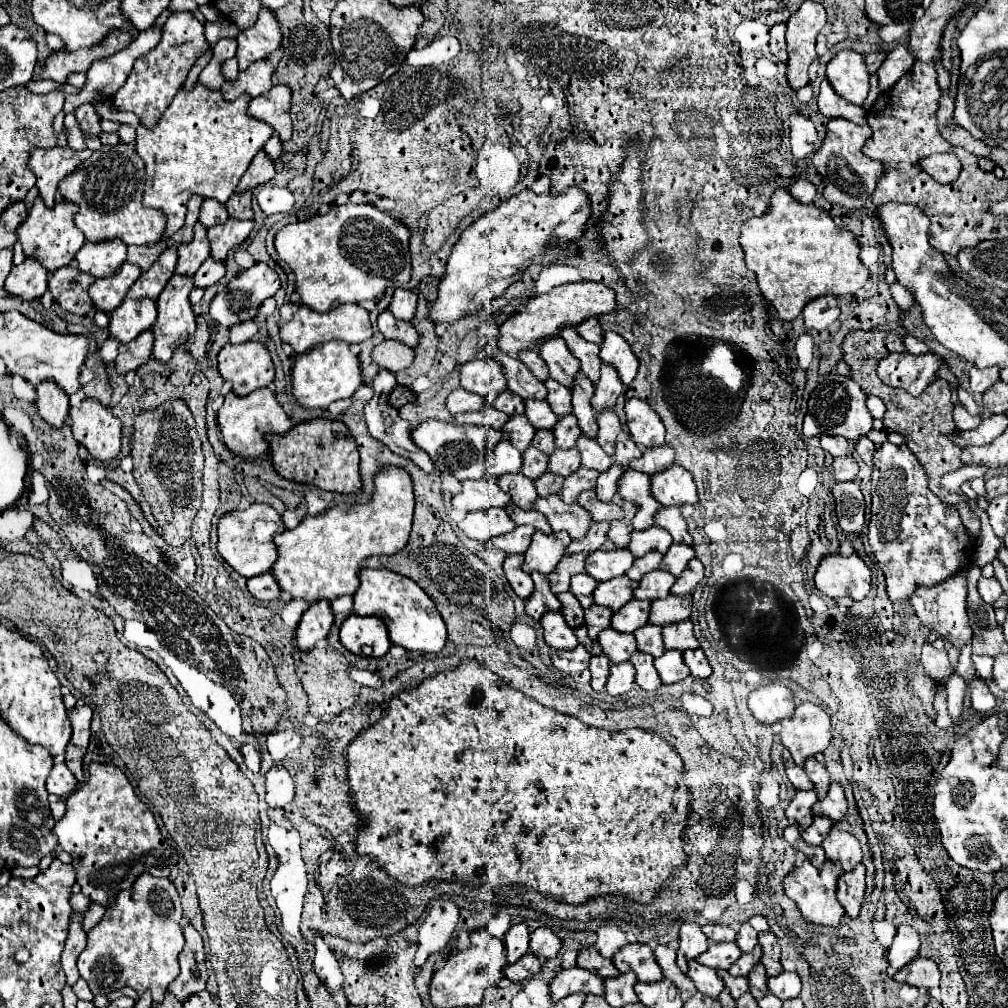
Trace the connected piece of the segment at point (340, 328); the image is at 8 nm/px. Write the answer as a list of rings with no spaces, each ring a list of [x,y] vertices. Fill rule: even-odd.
[[[300,304],[294,318],[280,328],[280,338],[282,338],[282,342],[290,344],[296,354],[302,354],[302,352],[306,352],[322,342],[328,342],[328,340],[344,340],[348,344],[368,340],[368,338],[372,338],[372,324],[370,324],[368,312],[358,304],[342,304],[326,314],[320,314],[308,306]]]

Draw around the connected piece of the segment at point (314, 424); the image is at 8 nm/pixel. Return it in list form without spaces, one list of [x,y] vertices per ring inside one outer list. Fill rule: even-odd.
[[[316,418],[294,426],[284,436],[268,436],[268,442],[274,468],[280,476],[342,494],[352,494],[360,490],[360,476],[358,476],[360,454],[344,422]]]

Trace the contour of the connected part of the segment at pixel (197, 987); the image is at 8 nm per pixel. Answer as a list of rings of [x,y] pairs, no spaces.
[[[188,922],[184,926],[184,950],[178,956],[180,962],[180,974],[178,978],[168,986],[168,990],[178,998],[184,1000],[190,994],[202,992],[208,982],[208,972],[204,964],[204,948],[202,948],[202,936],[198,930]]]

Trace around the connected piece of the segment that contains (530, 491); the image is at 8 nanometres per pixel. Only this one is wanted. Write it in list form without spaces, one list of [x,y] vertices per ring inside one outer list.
[[[508,474],[508,476],[500,476],[498,478],[498,486],[508,492],[512,496],[512,502],[516,506],[520,506],[522,510],[530,510],[534,500],[538,498],[536,490],[534,490],[534,482],[530,478],[526,478],[524,474]]]

